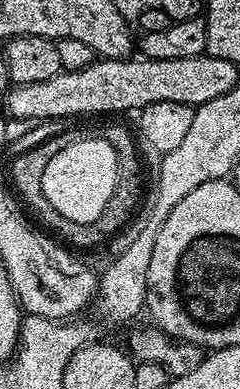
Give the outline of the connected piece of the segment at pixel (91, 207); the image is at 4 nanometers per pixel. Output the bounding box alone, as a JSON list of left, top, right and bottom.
[43,136,116,228]

